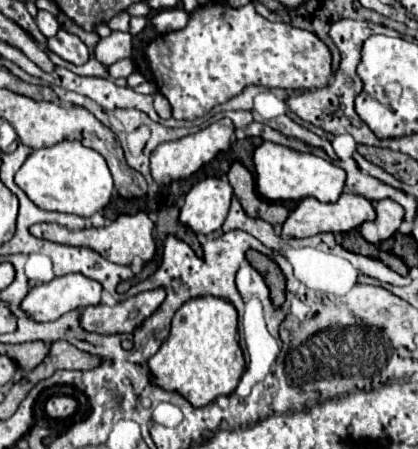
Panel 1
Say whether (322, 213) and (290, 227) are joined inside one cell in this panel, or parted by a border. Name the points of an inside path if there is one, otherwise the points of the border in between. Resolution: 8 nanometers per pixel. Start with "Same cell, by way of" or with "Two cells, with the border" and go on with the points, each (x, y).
Same cell, by way of (298, 226)

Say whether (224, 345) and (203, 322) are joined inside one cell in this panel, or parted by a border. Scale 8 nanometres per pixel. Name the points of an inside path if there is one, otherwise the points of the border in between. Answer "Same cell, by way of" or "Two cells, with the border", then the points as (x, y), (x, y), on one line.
Same cell, by way of (208, 339)

